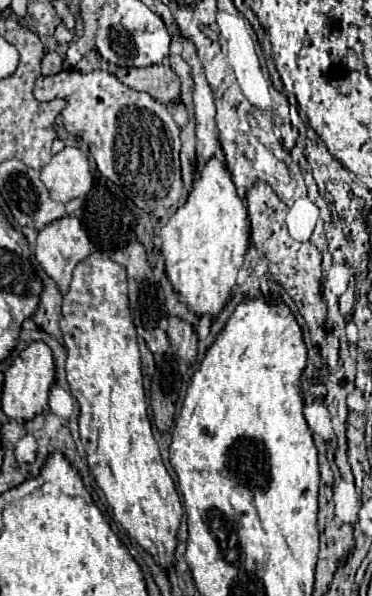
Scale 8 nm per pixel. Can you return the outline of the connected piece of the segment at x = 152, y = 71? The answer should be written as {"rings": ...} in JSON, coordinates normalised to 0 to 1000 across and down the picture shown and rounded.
{"rings":[[[427,107],[401,114],[298,114],[298,124],[309,124],[336,144],[363,148],[374,154],[401,154],[438,174],[470,174],[487,168],[487,138],[476,124]]]}

